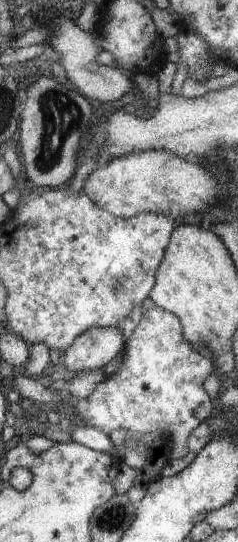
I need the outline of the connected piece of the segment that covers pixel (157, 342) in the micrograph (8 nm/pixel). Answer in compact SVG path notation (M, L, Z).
M157 306L143 314L131 338L124 344L125 366L95 386L97 390L87 398L72 401L79 412L75 423L93 427L105 435L119 429L149 434L170 428L182 458L191 432L218 409L203 388L209 374L216 372L213 361L184 340L177 316Z

